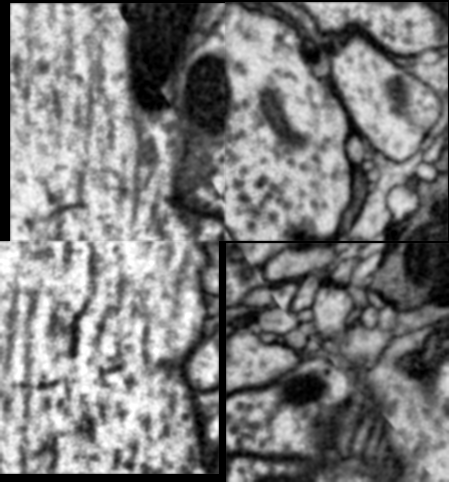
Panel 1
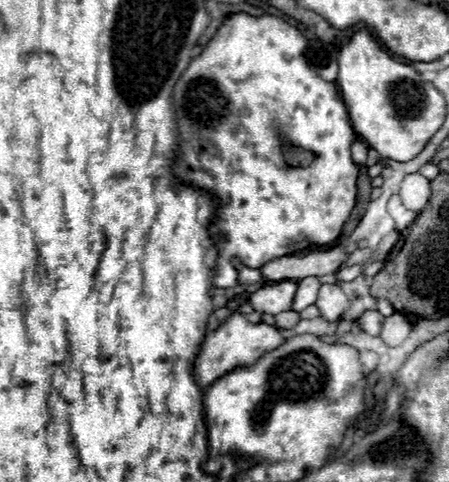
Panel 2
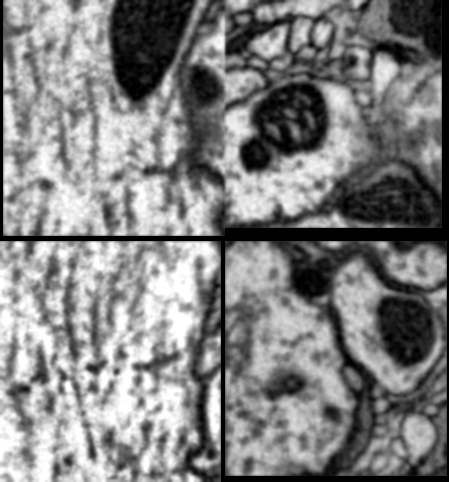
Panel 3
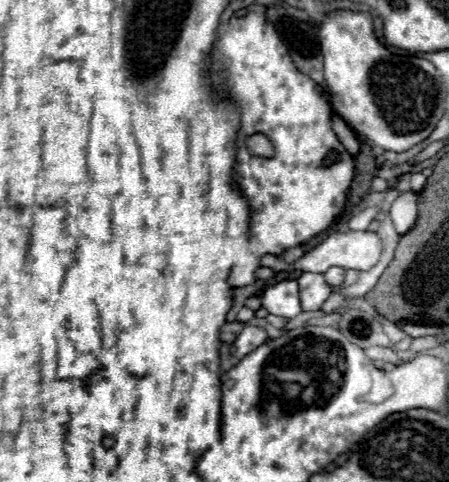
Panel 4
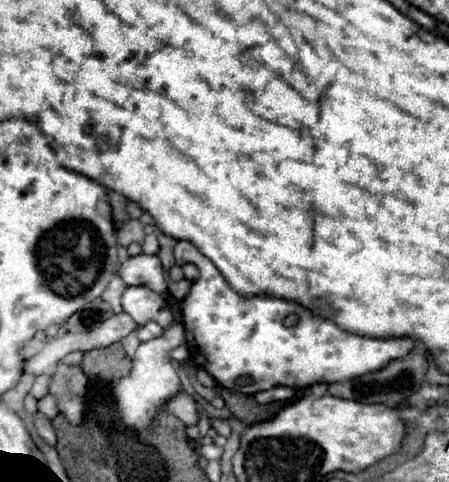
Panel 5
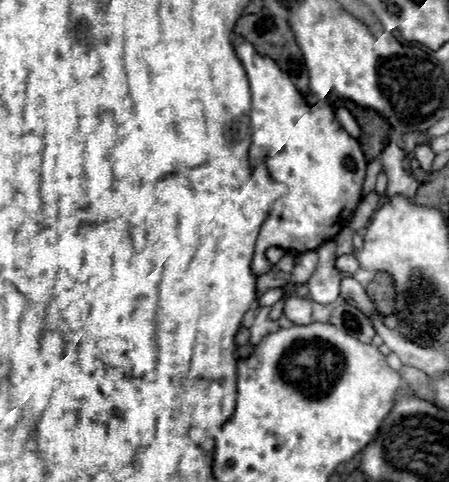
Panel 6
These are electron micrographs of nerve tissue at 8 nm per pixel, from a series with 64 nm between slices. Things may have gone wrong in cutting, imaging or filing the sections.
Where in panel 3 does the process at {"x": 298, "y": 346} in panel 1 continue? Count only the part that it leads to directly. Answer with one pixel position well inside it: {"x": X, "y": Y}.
{"x": 280, "y": 65}

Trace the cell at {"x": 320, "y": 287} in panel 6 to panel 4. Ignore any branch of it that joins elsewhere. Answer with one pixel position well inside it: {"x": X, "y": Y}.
{"x": 314, "y": 292}

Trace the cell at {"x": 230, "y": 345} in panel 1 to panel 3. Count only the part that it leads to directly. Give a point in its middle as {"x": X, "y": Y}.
{"x": 231, "y": 86}

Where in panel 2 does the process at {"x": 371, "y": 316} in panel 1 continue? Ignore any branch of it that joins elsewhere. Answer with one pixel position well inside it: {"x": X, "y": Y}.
{"x": 370, "y": 323}

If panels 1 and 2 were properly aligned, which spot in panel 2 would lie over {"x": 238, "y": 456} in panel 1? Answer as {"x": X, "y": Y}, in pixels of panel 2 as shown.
{"x": 230, "y": 448}

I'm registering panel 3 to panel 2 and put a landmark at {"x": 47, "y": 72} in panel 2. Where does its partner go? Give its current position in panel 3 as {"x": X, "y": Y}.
{"x": 47, "y": 70}

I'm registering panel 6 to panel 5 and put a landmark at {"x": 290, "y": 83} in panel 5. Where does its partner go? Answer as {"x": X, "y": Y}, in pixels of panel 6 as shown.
{"x": 47, "y": 255}

